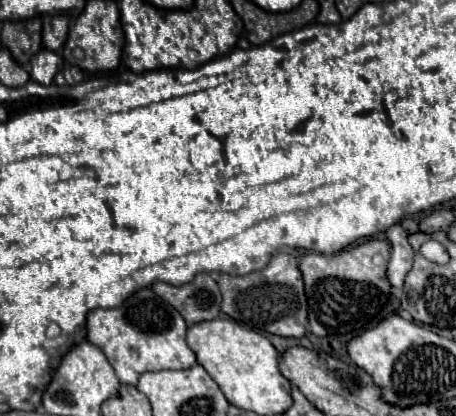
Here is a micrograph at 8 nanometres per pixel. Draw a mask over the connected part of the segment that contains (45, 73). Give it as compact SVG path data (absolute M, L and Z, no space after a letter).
M42 49L30 61L30 79L48 87L48 85L52 85L56 73L62 69L62 65L64 65L64 61L60 55Z

